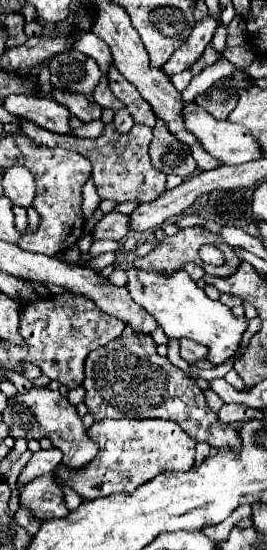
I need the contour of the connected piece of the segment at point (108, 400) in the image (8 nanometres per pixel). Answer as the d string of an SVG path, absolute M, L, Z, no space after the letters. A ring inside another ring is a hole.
M124 331L118 339L94 349L84 363L84 403L94 419L170 419L176 421L196 443L242 451L242 439L230 425L218 423L218 417L204 401L202 389L184 371L156 353L150 335Z

